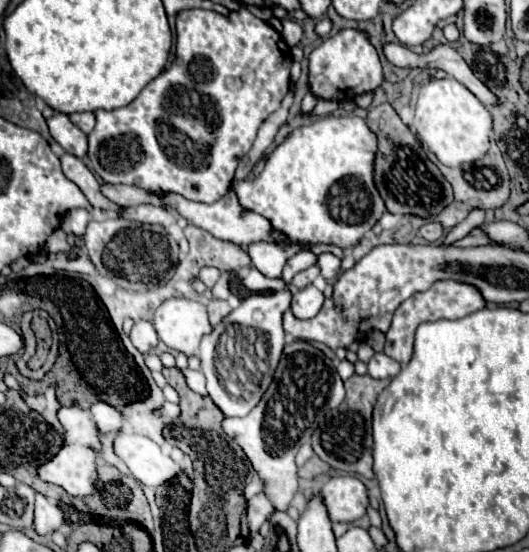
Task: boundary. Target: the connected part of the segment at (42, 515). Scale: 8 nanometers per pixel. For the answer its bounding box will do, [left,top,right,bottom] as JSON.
[35,493,65,535]

